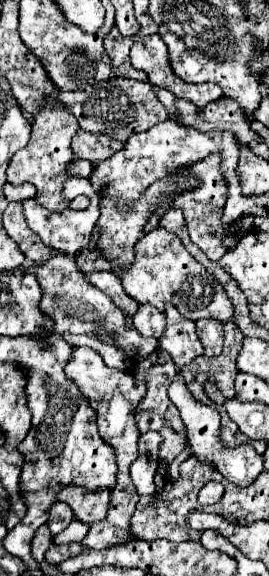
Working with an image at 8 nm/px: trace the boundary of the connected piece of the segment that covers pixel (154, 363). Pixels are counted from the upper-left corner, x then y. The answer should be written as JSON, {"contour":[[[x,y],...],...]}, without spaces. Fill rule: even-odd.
{"contour":[[[155,349],[145,361],[139,363],[137,375],[139,379],[147,381],[147,395],[143,403],[139,403],[135,413],[141,433],[147,433],[151,429],[159,431],[163,427],[171,427],[179,433],[185,433],[183,421],[179,419],[179,411],[167,397],[167,389],[175,373],[177,367],[171,355],[163,349]]]}

